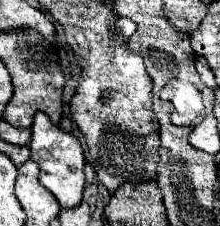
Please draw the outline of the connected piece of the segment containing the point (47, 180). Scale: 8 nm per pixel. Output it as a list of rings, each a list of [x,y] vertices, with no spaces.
[[[43,112],[35,114],[35,124],[31,132],[33,132],[33,138],[29,148],[31,148],[31,160],[35,160],[41,168],[39,182],[57,198],[61,210],[79,206],[83,196],[83,186],[85,186],[85,174],[83,174],[85,158],[83,158],[83,148],[79,140],[73,134],[51,124],[51,120]]]

